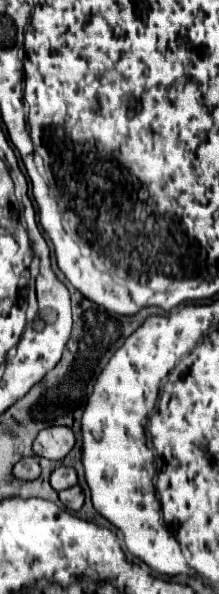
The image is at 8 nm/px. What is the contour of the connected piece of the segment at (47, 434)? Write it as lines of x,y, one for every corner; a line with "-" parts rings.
44,428
34,440
32,452
36,458
60,460
64,458
74,446
74,434
70,428

